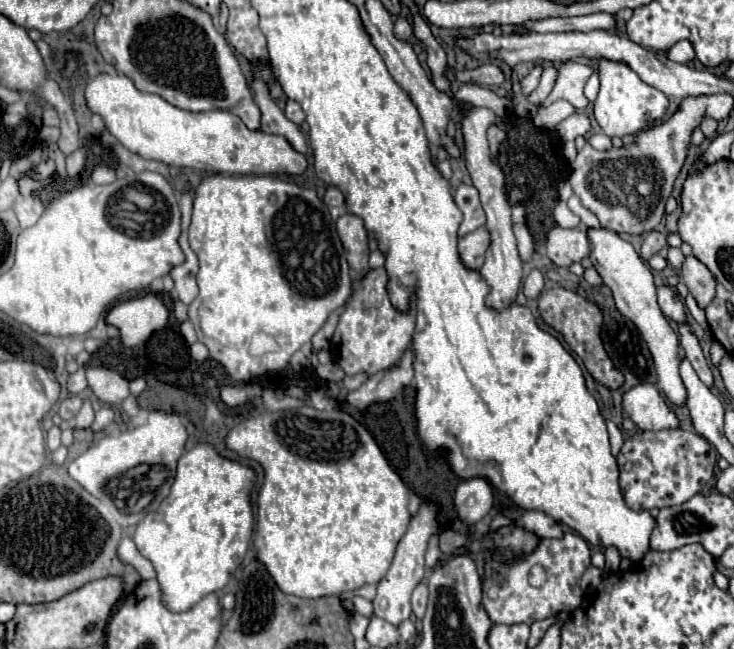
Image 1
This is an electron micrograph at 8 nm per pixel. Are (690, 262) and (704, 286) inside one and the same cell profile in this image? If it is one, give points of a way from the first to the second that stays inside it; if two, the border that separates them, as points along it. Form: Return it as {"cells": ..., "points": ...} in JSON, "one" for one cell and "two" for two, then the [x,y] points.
{"cells":"one","points":[[700,274]]}

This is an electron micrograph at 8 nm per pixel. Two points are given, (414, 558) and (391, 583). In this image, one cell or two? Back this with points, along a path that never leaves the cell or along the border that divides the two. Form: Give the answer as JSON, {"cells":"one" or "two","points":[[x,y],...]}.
{"cells":"one","points":[[409,576]]}

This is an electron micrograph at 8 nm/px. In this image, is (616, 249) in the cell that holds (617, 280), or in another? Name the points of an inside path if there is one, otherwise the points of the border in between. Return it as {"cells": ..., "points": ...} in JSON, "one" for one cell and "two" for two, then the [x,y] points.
{"cells":"one","points":[[611,273]]}

